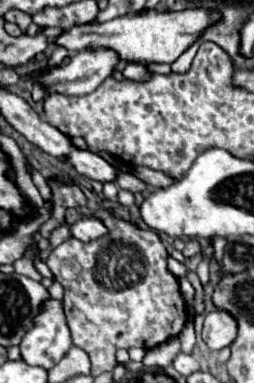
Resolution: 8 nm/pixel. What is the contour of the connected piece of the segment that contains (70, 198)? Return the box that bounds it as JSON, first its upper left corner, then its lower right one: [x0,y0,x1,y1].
[40,178,86,238]

